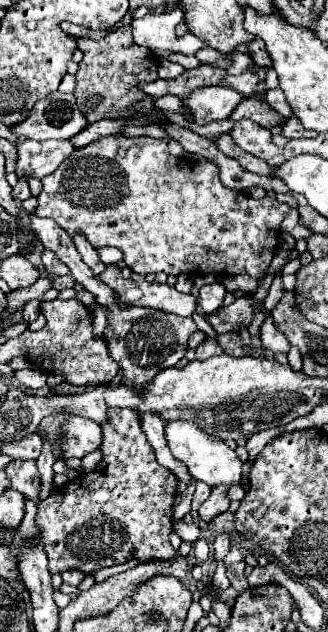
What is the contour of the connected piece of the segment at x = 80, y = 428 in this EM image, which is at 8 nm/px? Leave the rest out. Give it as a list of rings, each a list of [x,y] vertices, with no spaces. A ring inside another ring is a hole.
[[[71,417],[61,425],[61,435],[55,447],[61,449],[63,459],[85,457],[101,443],[101,427],[85,417]]]

